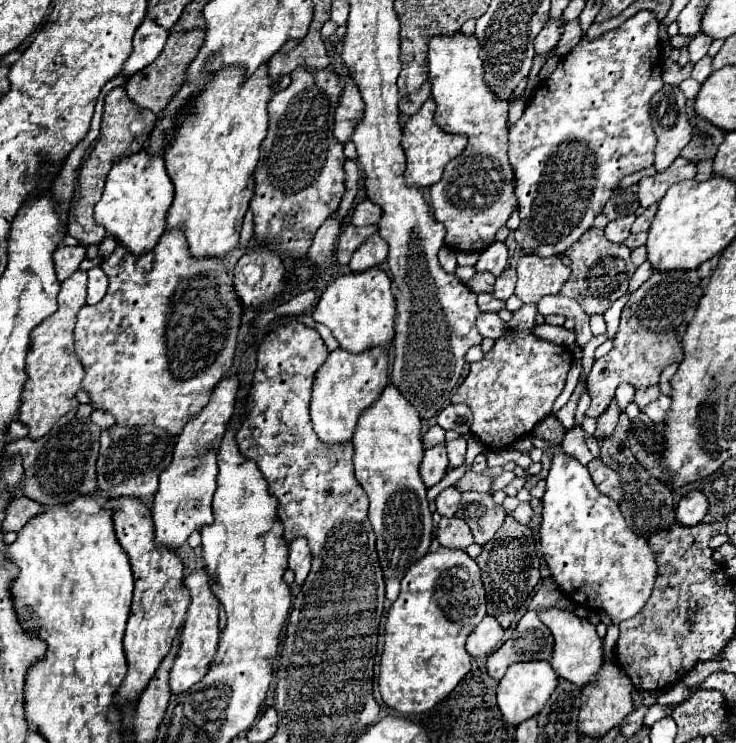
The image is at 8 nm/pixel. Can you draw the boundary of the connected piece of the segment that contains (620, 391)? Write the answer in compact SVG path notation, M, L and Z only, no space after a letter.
M621 383L621 385L617 387L615 399L617 399L617 403L619 403L621 411L625 411L625 407L633 401L633 393L635 393L635 389L633 389L629 383Z

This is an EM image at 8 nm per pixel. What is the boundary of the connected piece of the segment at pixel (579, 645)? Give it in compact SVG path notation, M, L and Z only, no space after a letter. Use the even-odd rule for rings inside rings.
M571 607L567 609L545 609L539 611L541 621L551 629L553 639L555 639L555 647L553 647L553 657L551 657L551 665L555 669L555 673L561 679L571 681L573 685L589 685L597 681L597 673L603 665L603 641L599 639L595 625L591 625L587 619L581 619L577 615L573 615Z

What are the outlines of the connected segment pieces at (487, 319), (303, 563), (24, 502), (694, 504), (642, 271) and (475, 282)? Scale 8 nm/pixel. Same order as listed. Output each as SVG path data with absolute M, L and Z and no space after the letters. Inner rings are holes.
M479 313L477 315L477 327L479 327L479 333L483 337L499 339L505 333L507 323L503 323L497 313Z
M297 537L289 543L289 569L295 573L295 583L303 583L311 569L311 549L305 537Z
M17 497L11 501L9 509L7 509L7 517L3 521L3 529L5 531L21 531L21 527L29 521L29 517L33 519L35 515L43 513L43 505L27 499L27 497Z
M691 491L681 499L675 517L677 521L681 521L681 525L697 525L703 521L707 511L709 511L707 497L701 491Z
M645 261L643 265L639 265L637 267L637 271L635 271L635 275L633 275L633 279L631 279L631 283L629 283L629 289L627 289L627 293L631 295L637 287L641 287L647 279L649 279L649 275L653 273L653 269L651 269L651 265Z
M475 273L469 281L467 281L467 287L475 293L493 293L493 283L495 283L495 277L491 273Z

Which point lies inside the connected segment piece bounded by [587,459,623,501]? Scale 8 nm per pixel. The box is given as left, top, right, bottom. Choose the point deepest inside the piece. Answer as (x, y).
(607, 482)

